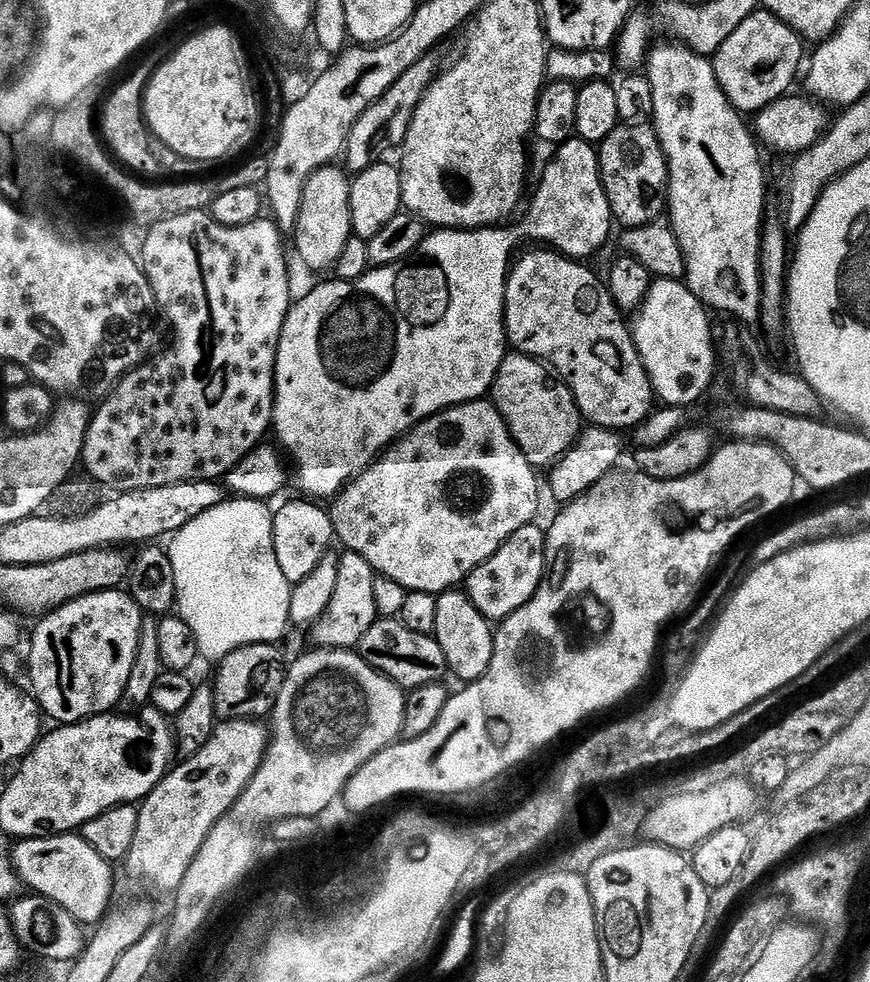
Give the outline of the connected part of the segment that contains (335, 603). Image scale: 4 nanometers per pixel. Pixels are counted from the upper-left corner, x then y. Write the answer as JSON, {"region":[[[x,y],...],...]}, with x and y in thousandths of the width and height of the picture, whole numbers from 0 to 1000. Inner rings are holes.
{"region":[[[397,561],[391,566],[389,576],[389,597],[384,597],[384,609],[379,609],[379,617],[375,625],[364,635],[360,635],[356,641],[359,656],[366,660],[398,660],[408,661],[414,655],[414,651],[425,637],[434,630],[432,618],[430,617],[430,589],[434,586],[416,568],[416,564],[407,564]]]}

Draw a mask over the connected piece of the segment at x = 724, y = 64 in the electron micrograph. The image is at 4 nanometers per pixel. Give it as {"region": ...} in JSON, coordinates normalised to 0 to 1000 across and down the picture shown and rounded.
{"region":[[[867,11],[862,18],[857,18],[857,22],[853,22],[853,26],[848,26],[848,31],[844,31],[844,35],[839,35],[839,39],[834,39],[834,43],[830,43],[823,53],[821,64],[828,91],[847,114],[874,114],[911,93],[910,85],[918,73],[921,76],[926,61],[924,48],[926,45],[920,36],[907,24],[900,24],[890,13]]]}

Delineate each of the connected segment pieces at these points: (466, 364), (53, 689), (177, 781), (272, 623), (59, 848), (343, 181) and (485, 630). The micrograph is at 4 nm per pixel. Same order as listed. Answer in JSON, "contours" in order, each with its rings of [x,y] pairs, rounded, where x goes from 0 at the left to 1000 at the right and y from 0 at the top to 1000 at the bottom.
{"contours":[[[[659,141],[652,143],[649,147],[643,148],[638,152],[639,160],[631,165],[625,171],[625,180],[621,183],[621,188],[616,191],[616,201],[611,204],[611,209],[607,212],[607,217],[599,222],[598,228],[593,228],[590,232],[579,232],[584,230],[567,230],[564,232],[508,232],[505,234],[497,234],[491,237],[487,241],[487,245],[480,251],[478,257],[471,258],[464,265],[460,266],[459,269],[449,269],[443,273],[428,273],[426,275],[418,278],[417,281],[410,283],[410,285],[392,285],[390,283],[382,283],[378,289],[368,289],[364,293],[359,293],[349,302],[341,304],[337,309],[334,316],[331,318],[331,323],[326,329],[326,335],[324,336],[324,344],[322,345],[322,351],[320,352],[320,360],[317,362],[317,404],[315,405],[315,413],[313,414],[313,434],[311,439],[317,440],[316,451],[321,453],[328,461],[329,459],[336,463],[336,468],[340,471],[340,485],[345,488],[345,497],[351,506],[362,507],[368,511],[377,511],[383,507],[390,505],[391,501],[395,497],[397,493],[409,488],[409,486],[415,485],[418,480],[421,480],[424,475],[426,475],[432,465],[441,459],[443,456],[451,455],[456,448],[460,447],[464,441],[470,440],[478,432],[485,431],[490,426],[498,424],[500,420],[509,420],[513,415],[520,415],[524,411],[538,411],[543,407],[554,407],[557,406],[564,400],[566,391],[570,388],[570,382],[572,377],[577,373],[579,364],[585,357],[586,351],[584,348],[583,341],[579,336],[579,296],[584,290],[584,278],[586,276],[586,270],[590,268],[591,260],[589,261],[589,256],[592,255],[593,248],[598,248],[601,244],[622,244],[622,249],[633,251],[638,256],[668,267],[675,266],[677,263],[675,261],[680,261],[694,247],[699,244],[699,239],[702,238],[703,232],[706,233],[706,225],[703,222],[703,215],[701,214],[701,206],[697,202],[697,193],[692,189],[692,181],[690,180],[690,157],[689,154],[682,148],[677,147],[675,143],[668,143],[666,141]]],[[[125,601],[106,603],[80,611],[70,619],[61,619],[45,632],[37,644],[37,657],[32,660],[32,688],[37,691],[36,708],[46,717],[46,724],[66,738],[89,737],[102,729],[124,727],[143,711],[149,682],[154,682],[154,666],[159,666],[159,650],[163,622],[146,602]]],[[[293,732],[259,733],[249,736],[244,751],[232,760],[232,764],[220,767],[207,779],[203,777],[177,800],[177,804],[160,820],[159,849],[154,849],[154,862],[140,877],[143,888],[147,892],[162,892],[166,896],[175,896],[175,904],[179,908],[201,909],[209,898],[214,886],[228,870],[228,866],[243,849],[244,842],[261,831],[289,796],[290,789],[299,783],[303,767],[308,765],[310,745],[302,736]]],[[[259,508],[257,512],[228,523],[223,532],[214,532],[214,536],[200,544],[202,558],[192,559],[199,574],[201,618],[214,637],[223,642],[225,663],[233,671],[236,668],[252,674],[260,666],[284,656],[321,657],[333,641],[336,596],[320,576],[320,564],[315,564],[315,521],[307,515],[302,509]]],[[[61,849],[59,851],[40,851],[38,855],[25,855],[22,856],[13,865],[13,876],[14,882],[17,884],[20,891],[23,893],[24,897],[29,901],[32,900],[38,909],[44,912],[52,912],[53,914],[57,914],[62,919],[67,919],[67,923],[71,923],[71,927],[76,927],[82,931],[85,936],[89,937],[94,943],[102,943],[101,941],[106,941],[105,943],[110,943],[120,937],[122,933],[125,932],[126,926],[124,926],[124,920],[129,916],[129,884],[130,881],[117,874],[117,870],[113,870],[113,866],[108,866],[108,862],[103,862],[101,858],[97,856],[95,850],[92,849]]],[[[378,169],[368,171],[352,185],[347,206],[345,207],[345,220],[340,223],[338,241],[340,240],[340,257],[345,265],[354,273],[363,277],[385,274],[393,263],[393,255],[398,255],[398,246],[405,241],[405,223],[402,222],[402,193],[405,183],[394,170]]],[[[516,601],[507,604],[501,610],[502,632],[498,647],[508,664],[513,668],[516,683],[524,686],[532,696],[543,696],[549,692],[554,686],[562,680],[567,672],[567,658],[569,654],[569,645],[564,632],[560,631],[543,613],[540,613],[537,604],[531,601]]]]}

